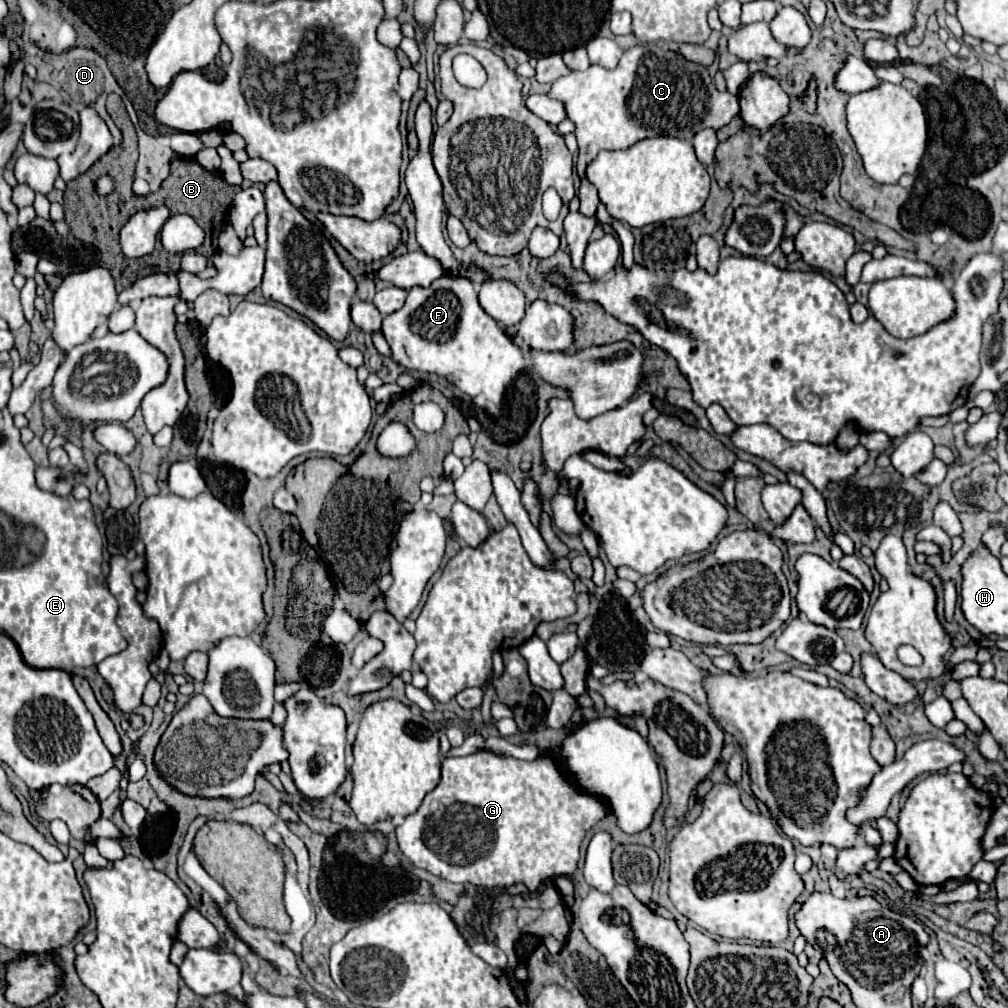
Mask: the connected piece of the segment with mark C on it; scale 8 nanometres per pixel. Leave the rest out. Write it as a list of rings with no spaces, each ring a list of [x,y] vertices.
[[[643,44],[625,50],[613,70],[593,64],[585,72],[569,72],[551,84],[547,94],[565,104],[567,118],[575,124],[579,142],[577,174],[581,178],[577,196],[581,200],[579,210],[585,216],[595,216],[599,204],[597,188],[589,184],[585,168],[601,150],[625,150],[653,136],[691,140],[699,130],[723,128],[739,114],[739,100],[729,92],[719,92],[705,66],[687,62],[681,54],[659,44]]]

